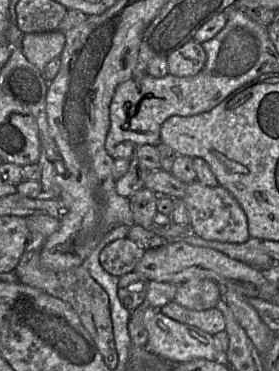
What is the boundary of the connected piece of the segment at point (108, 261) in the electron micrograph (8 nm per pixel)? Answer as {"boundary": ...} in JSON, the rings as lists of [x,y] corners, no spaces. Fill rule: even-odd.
{"boundary":[[[129,238],[115,240],[99,255],[101,266],[111,275],[121,277],[134,271],[146,250]]]}

